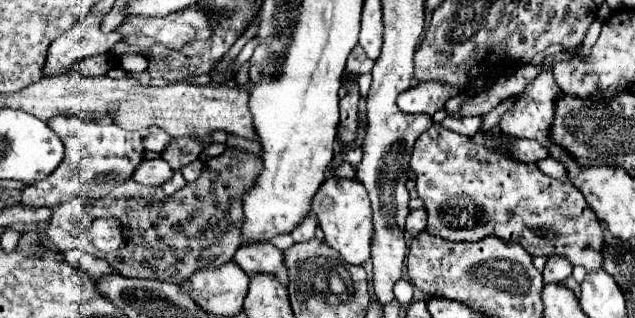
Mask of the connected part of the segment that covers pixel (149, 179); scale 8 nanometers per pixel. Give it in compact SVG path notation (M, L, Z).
M147 159L139 165L139 169L135 171L133 179L141 185L153 185L153 187L159 187L163 185L165 181L169 181L173 177L173 169L169 167L167 161L163 159Z

